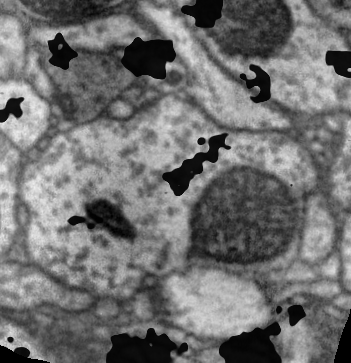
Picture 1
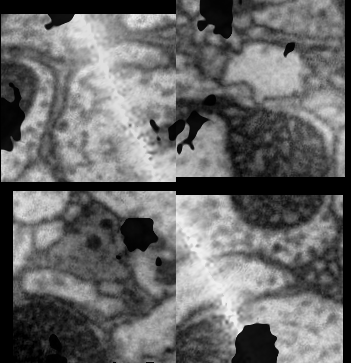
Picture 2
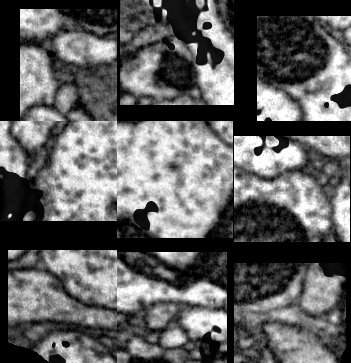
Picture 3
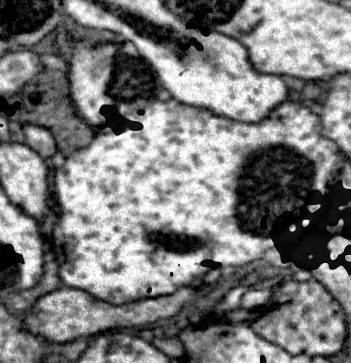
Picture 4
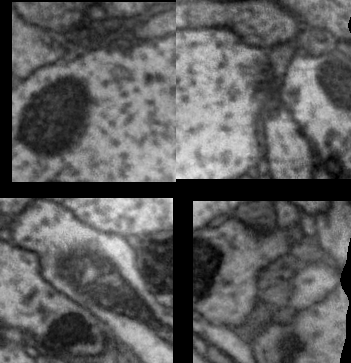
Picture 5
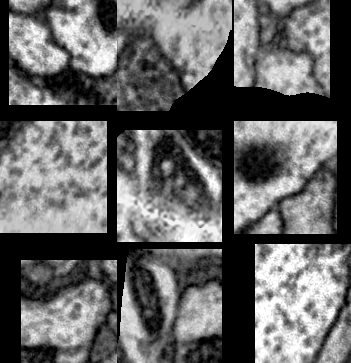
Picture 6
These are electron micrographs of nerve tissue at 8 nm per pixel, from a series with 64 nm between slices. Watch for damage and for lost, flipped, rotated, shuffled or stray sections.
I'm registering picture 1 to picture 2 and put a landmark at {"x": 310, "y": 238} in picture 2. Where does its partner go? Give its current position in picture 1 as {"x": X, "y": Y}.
{"x": 297, "y": 171}

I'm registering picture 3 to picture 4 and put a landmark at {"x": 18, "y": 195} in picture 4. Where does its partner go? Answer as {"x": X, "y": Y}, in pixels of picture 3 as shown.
{"x": 20, "y": 139}

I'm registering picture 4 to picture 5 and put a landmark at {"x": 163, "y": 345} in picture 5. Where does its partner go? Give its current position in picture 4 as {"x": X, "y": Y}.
{"x": 121, "y": 0}

